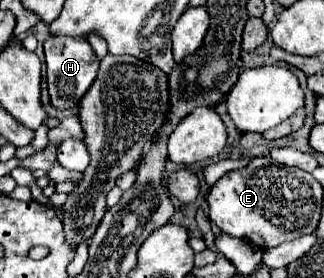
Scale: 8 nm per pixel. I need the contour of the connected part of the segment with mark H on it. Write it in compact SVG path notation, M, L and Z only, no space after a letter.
M51 35L43 43L45 47L45 63L47 63L47 83L49 83L49 95L51 103L59 109L73 109L79 105L85 91L91 87L91 83L97 77L99 59L95 51L91 49L87 39L81 37L63 37L63 35Z

